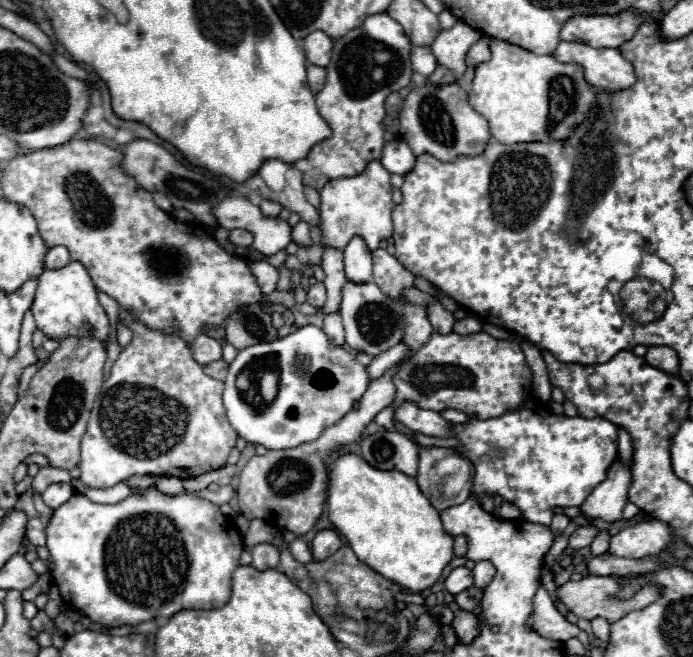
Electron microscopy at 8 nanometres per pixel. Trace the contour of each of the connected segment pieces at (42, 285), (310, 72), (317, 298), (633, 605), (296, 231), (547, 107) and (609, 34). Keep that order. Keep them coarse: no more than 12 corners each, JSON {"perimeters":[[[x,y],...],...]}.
{"perimeters":[[[79,262],[39,276],[37,328],[109,340],[97,288]],[[307,66],[307,80],[313,94],[323,88],[323,68]],[[323,282],[309,286],[307,302],[315,308],[323,308],[327,290]],[[583,576],[557,588],[579,618],[609,624],[659,598],[655,586],[615,600],[619,578]],[[299,222],[293,228],[295,244],[311,244],[309,224]],[[489,40],[469,104],[501,144],[587,120],[577,64]],[[635,10],[573,16],[561,40],[619,48],[639,26]]]}

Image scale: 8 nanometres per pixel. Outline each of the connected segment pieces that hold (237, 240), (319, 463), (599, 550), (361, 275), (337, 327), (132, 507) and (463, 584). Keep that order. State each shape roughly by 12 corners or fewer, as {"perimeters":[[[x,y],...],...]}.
{"perimeters":[[[237,228],[229,232],[235,246],[251,246],[253,236]],[[393,372],[315,442],[253,456],[239,510],[309,532],[327,494],[325,456],[391,404]],[[601,530],[590,545],[593,556],[609,549],[610,534]],[[355,236],[345,246],[345,274],[371,282],[371,250]],[[339,312],[323,316],[323,332],[339,346],[345,344]],[[75,492],[63,602],[113,628],[225,606],[243,538],[193,492]],[[465,566],[455,568],[445,580],[451,594],[471,588],[473,574]]]}

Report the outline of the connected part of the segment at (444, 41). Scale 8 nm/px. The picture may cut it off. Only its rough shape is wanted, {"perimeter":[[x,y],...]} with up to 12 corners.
{"perimeter":[[459,20],[439,32],[431,50],[437,64],[459,78],[465,54],[481,38],[479,30]]}

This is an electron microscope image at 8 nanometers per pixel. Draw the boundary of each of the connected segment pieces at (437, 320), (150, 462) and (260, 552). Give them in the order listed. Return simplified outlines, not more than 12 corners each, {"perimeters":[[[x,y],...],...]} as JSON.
{"perimeters":[[[439,300],[427,306],[433,328],[449,334],[455,324],[453,314]],[[175,320],[133,332],[93,404],[81,482],[193,478],[237,432]],[[273,544],[253,548],[257,570],[277,568],[279,550]]]}

